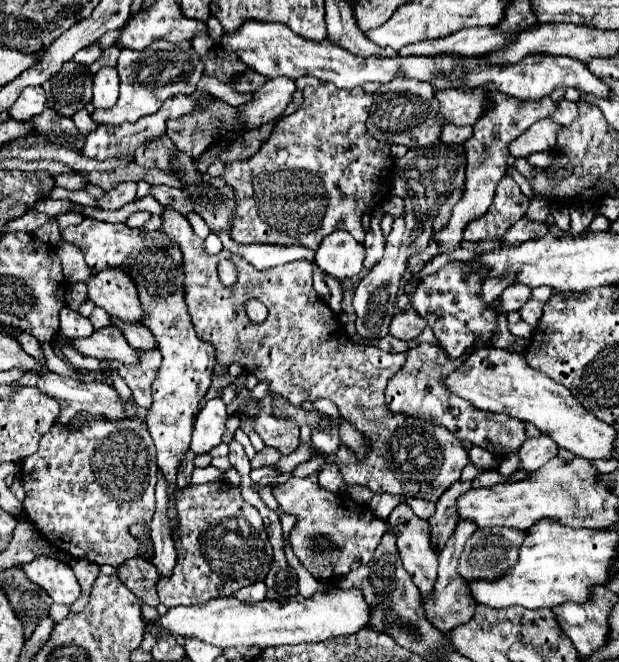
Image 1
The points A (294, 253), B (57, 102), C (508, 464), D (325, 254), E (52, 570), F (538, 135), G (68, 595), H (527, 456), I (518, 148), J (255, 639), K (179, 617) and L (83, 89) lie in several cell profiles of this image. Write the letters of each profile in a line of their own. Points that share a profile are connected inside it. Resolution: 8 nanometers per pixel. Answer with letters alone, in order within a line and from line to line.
A
B L
C
D
E G
F I
H
J K

